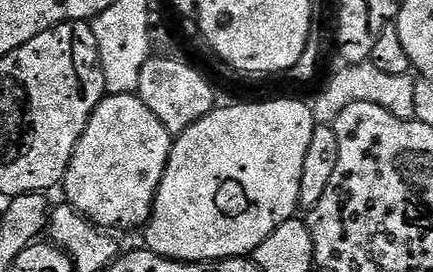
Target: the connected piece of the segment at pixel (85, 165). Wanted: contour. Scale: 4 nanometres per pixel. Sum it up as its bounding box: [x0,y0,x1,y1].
[63,94,174,228]

